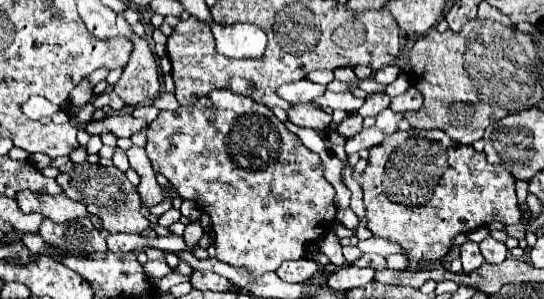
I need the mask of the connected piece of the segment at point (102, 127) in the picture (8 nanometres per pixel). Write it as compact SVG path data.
M119 112L119 114L109 114L101 120L91 120L85 126L87 134L103 134L103 132L111 132L115 136L131 136L135 132L139 132L141 128L145 128L147 124L143 120L133 118L129 112Z

